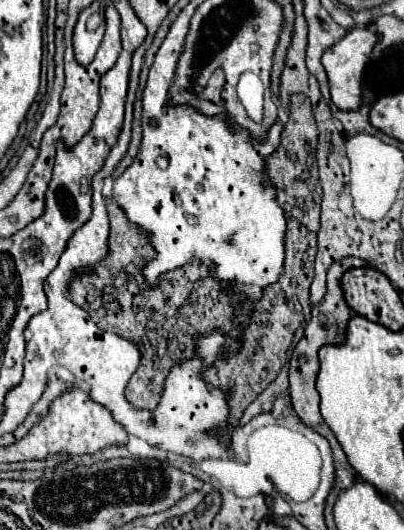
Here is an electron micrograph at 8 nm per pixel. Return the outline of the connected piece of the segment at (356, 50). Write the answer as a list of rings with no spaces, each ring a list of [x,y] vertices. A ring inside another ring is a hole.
[[[354,27],[352,31],[346,33],[346,37],[342,41],[338,41],[336,45],[332,45],[324,57],[324,69],[328,73],[328,81],[330,81],[330,93],[332,93],[332,103],[340,109],[340,111],[356,111],[360,107],[360,83],[362,83],[362,73],[364,67],[370,59],[370,53],[376,45],[376,33],[372,33],[366,27]]]

